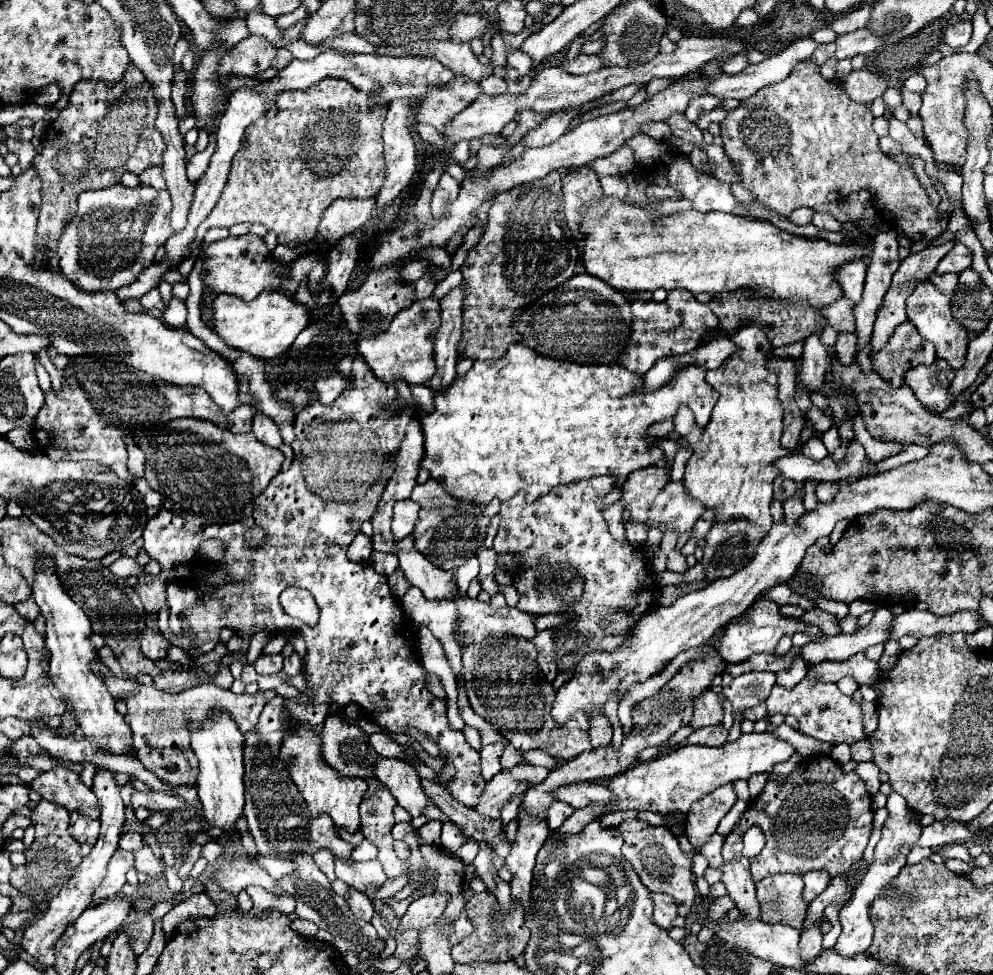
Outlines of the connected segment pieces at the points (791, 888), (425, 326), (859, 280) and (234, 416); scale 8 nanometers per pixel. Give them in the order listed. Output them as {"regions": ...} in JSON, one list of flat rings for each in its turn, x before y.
{"regions":[[[798,874,766,876,766,880,760,880,756,884,760,920,766,924,784,924,800,930,808,912,802,890,804,880]],[[434,298,416,300,410,308,402,310,390,324,388,332,360,340,354,344,354,350,364,356,368,366,372,368,374,376,384,382,406,380,408,384,424,384,436,372,434,362,434,336,440,328,440,304]],[[852,260,852,264,844,264,836,272,836,280,842,284,844,296,850,298,852,302,860,302,862,300,866,270,868,270,868,266,862,260]],[[240,406,234,412,226,412,224,416,228,416,228,430,232,432,250,432,252,430,252,420,256,416,256,410,252,406]]]}

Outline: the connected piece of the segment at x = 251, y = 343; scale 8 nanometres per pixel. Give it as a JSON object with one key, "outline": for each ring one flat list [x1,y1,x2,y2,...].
{"outline":[[262,292,252,302,238,300,230,294,218,294,212,304,212,326,214,332,234,350,248,352,256,358,268,360,286,352,296,336,308,326,310,318,306,308,294,304,292,298,286,298,280,292]]}

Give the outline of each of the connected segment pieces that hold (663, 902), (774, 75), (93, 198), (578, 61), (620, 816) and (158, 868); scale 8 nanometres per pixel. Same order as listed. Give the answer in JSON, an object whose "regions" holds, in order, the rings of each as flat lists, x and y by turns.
{"regions":[[[650,892,650,898,654,900,654,922,664,928,670,930,670,922,676,918,676,904,674,898,668,894,654,894]],[[798,38,798,40,794,40,788,48,784,48,782,52,778,52,778,54,766,58,766,60,760,62,760,64,746,66,746,68,744,68,740,74,736,74,736,76,716,74,716,76,712,78,712,82,706,86,706,94,712,94,712,96,722,98,722,100,728,100,728,98,746,100,746,98,750,98,750,96,754,96,760,88,784,80,784,78,794,70,794,66,796,66,798,62,802,62,802,60,806,60,806,58,810,58,810,56,814,54,816,46,818,46,818,44,816,44,812,38]],[[122,184,104,188,104,190,86,190,78,198,78,216,64,228,58,242,60,270,62,274,84,292,116,290,126,284,132,284,138,278,142,268,148,268,154,262,154,254,164,242,172,236,170,230,170,194,168,190,154,190,148,186,126,188]],[[578,54,574,60,564,60,560,64,560,68,568,74,580,76,580,74,588,74,594,72,598,68,602,68,602,58,600,56,586,56,586,54]],[[626,810,626,812,608,812,606,816,600,818,600,822,602,822,602,828,610,828,610,826,618,826,624,820,630,820,630,818,636,818,636,812,630,812,630,810]],[[144,846,134,852,136,858,136,870,150,876,150,878,164,878,166,866,160,862,160,858,152,852,152,848]]]}

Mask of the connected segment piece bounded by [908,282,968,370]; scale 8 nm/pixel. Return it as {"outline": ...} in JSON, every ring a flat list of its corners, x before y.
{"outline":[[922,282,916,286,916,290,912,292,912,296,908,298,908,320,916,326,918,334,932,342,936,348,936,356,946,360,950,364,952,370,962,368,964,360,966,360,966,352,968,352,968,330,952,316,950,308,948,308,948,298,932,286,932,282]]}

